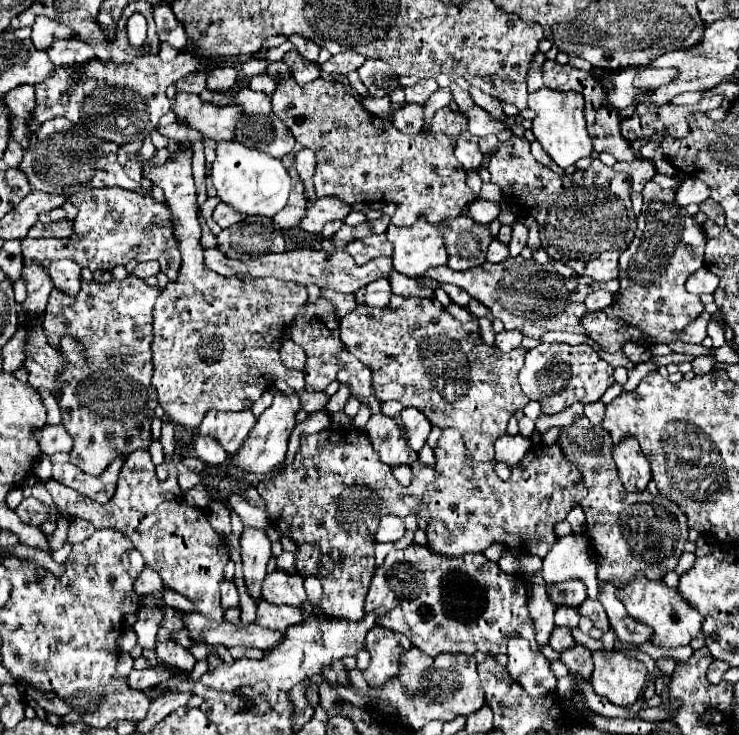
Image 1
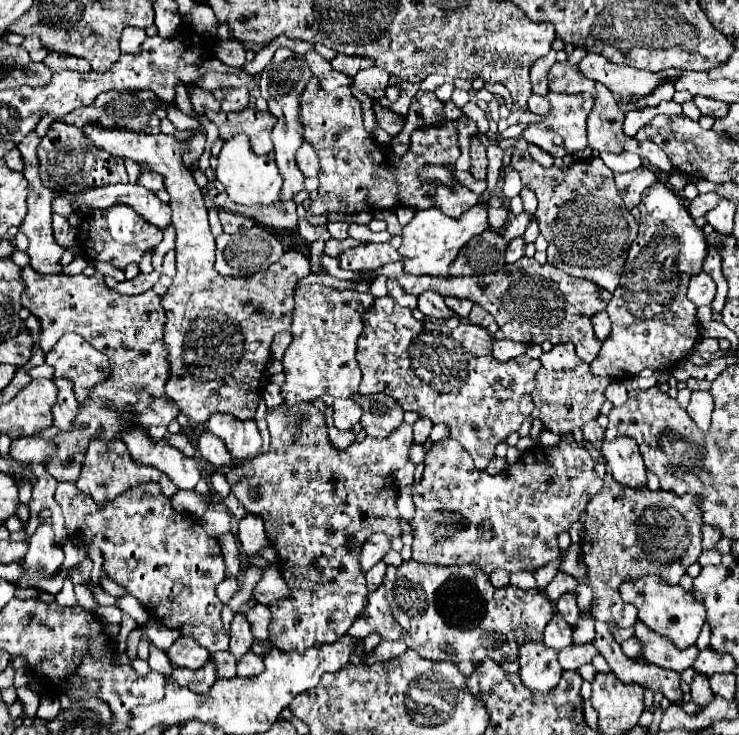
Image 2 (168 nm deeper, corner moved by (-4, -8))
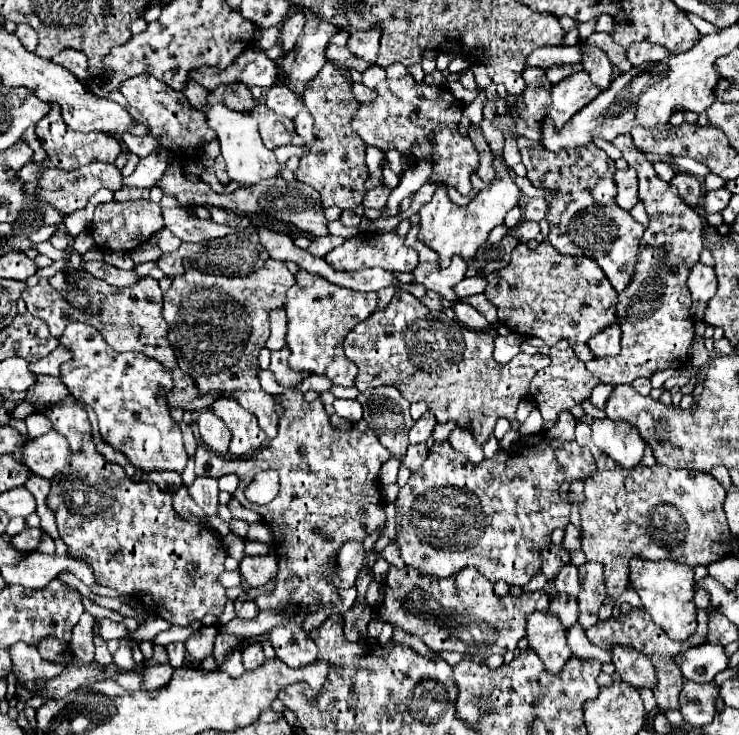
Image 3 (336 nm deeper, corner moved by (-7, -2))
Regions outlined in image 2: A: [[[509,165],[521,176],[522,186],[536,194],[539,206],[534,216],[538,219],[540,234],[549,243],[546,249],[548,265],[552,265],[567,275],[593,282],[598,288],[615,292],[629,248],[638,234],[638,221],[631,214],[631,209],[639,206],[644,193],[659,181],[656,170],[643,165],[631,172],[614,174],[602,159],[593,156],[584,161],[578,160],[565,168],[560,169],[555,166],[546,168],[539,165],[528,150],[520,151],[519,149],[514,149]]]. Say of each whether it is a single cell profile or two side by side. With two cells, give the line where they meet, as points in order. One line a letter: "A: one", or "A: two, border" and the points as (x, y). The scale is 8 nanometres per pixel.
A: two, border (614, 174), (615, 186), (624, 204), (630, 210)

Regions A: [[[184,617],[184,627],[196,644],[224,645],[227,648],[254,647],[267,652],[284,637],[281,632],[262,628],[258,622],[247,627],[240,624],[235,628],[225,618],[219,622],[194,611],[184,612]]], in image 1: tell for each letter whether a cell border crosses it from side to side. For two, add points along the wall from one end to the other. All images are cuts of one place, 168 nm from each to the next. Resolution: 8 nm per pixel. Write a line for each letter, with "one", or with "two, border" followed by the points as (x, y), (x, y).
A: one

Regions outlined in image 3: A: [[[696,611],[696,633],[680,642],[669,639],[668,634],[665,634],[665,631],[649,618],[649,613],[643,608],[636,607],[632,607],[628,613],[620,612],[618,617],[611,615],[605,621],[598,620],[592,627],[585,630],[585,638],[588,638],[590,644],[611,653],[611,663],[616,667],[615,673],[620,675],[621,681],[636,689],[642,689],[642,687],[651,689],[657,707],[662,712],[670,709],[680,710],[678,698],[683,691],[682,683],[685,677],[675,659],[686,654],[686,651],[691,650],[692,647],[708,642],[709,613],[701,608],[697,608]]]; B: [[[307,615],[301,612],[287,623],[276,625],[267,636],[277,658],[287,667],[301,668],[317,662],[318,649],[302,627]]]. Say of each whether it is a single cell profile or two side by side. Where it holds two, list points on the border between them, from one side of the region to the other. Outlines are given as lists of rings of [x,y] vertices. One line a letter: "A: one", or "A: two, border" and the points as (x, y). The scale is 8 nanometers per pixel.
A: two, border (609, 651), (617, 646), (624, 646), (642, 653), (654, 670), (655, 684), (651, 690)
B: one

